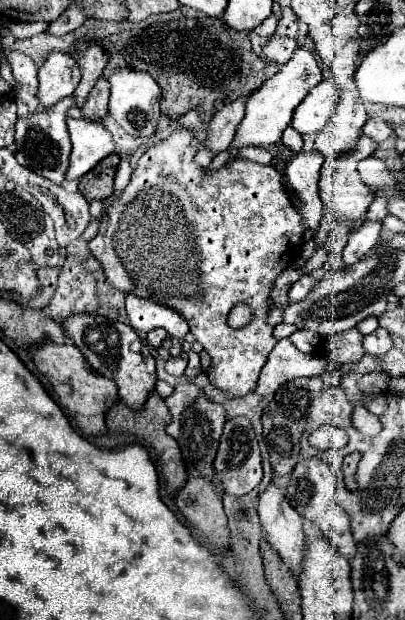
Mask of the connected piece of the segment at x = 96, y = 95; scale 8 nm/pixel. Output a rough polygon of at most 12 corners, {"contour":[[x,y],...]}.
{"contour":[[101,76],[83,106],[85,118],[107,114],[109,82]]}

